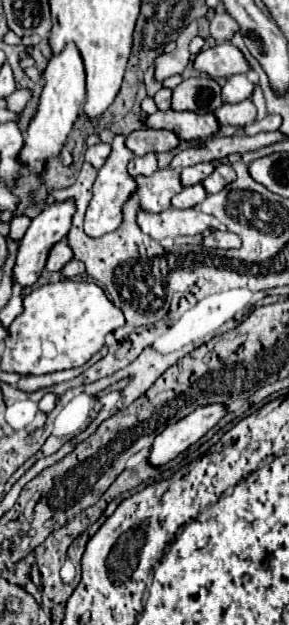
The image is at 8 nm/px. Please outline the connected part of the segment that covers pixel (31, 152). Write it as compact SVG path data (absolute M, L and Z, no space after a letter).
M67 44L67 48L59 54L53 54L45 72L45 86L41 92L41 100L39 100L39 108L29 124L29 130L25 134L25 146L19 154L19 162L27 168L33 170L37 160L49 160L53 156L57 156L73 128L73 122L79 116L79 110L83 106L85 100L85 68L83 68L83 60L79 56L79 50L75 48L75 44Z

